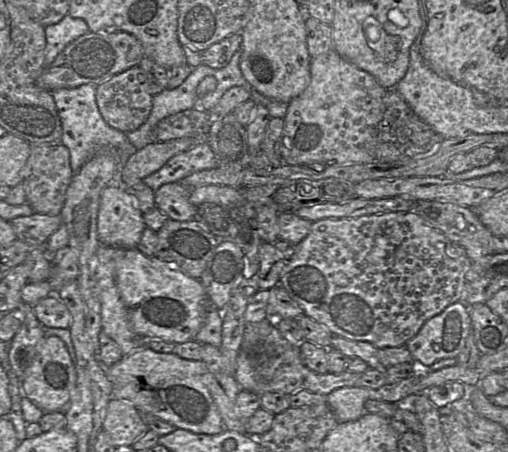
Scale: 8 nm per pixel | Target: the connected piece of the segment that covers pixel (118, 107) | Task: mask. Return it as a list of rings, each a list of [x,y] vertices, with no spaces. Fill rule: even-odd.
[[[140,66],[117,73],[96,87],[96,102],[106,123],[124,133],[138,129],[148,118],[153,96],[147,91],[147,83]]]

